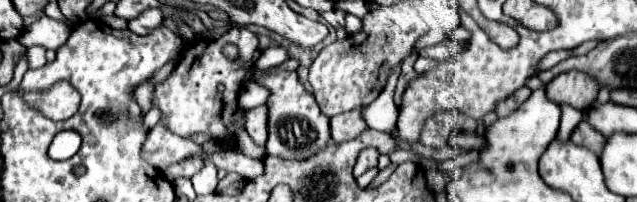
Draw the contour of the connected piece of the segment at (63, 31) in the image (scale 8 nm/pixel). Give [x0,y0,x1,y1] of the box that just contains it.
[18,16,72,50]

